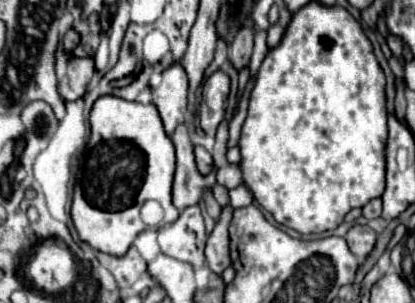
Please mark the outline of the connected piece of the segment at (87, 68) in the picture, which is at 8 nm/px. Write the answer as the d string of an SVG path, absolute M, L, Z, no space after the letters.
M70 57L68 59L68 73L66 73L66 81L58 83L58 93L64 101L76 101L80 97L84 97L86 87L92 79L92 75L96 73L94 69L94 61L92 59L78 59L78 57Z

